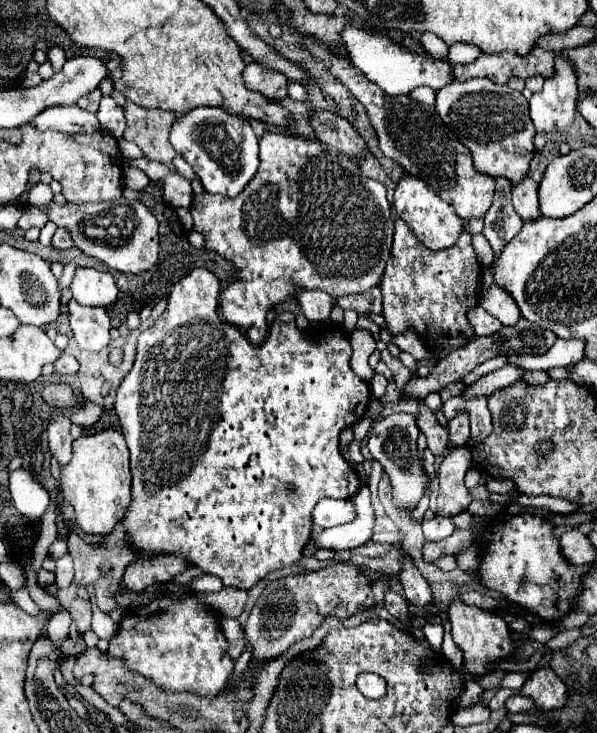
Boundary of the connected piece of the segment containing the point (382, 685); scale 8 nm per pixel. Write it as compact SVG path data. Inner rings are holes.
M360 674L358 676L358 690L366 696L366 698L380 698L386 692L386 682L382 676L378 674Z

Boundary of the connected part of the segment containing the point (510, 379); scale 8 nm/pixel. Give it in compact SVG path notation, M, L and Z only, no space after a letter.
M506 364L504 368L482 376L478 382L474 382L470 388L464 390L466 398L474 398L474 396L488 396L500 388L506 388L510 384L514 384L516 380L522 378L522 368L514 366L514 364Z

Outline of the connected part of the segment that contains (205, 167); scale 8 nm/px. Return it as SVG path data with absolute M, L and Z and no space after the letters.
M204 106L176 116L170 132L170 144L194 168L208 194L236 198L258 170L258 136L250 122L230 116L220 108Z

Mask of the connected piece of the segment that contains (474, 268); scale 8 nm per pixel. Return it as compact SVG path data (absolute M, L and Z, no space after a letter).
M396 220L392 256L386 266L386 276L380 284L384 298L384 318L388 330L398 334L400 330L412 328L424 342L434 350L438 358L446 356L452 348L464 342L464 334L474 334L468 324L466 312L478 304L478 280L480 264L470 244L470 234L464 230L458 244L446 250L424 248L402 220Z

